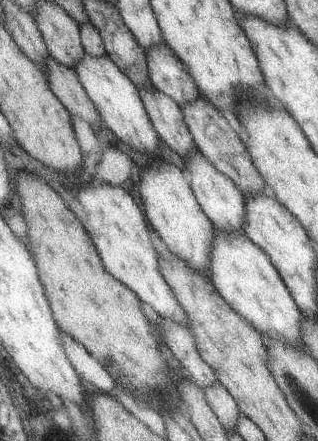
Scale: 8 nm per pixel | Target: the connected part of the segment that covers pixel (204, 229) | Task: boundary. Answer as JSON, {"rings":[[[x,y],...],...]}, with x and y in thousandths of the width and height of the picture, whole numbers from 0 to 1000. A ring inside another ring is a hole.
{"rings":[[[497,354],[469,383],[450,385],[431,417],[462,501],[494,524],[544,583],[588,596],[588,605],[613,610],[613,619],[664,628],[664,556],[676,551],[676,519],[632,476],[582,385]]]}

